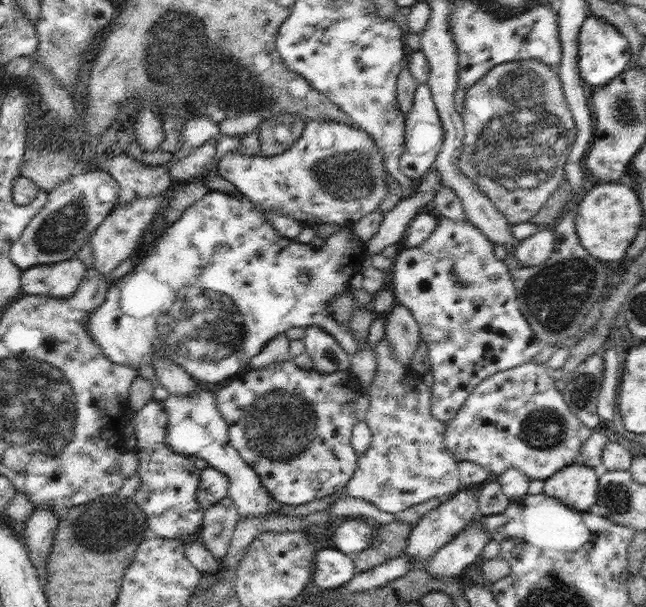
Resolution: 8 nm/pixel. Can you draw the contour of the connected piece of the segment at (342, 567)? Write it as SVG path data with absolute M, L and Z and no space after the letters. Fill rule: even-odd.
M333 546L319 547L313 565L314 585L325 590L346 585L356 572L353 557Z

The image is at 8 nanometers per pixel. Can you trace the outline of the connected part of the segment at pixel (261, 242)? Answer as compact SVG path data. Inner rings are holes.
M210 190L202 199L188 206L179 220L166 227L164 232L155 240L155 244L140 256L142 259L139 264L134 266L130 272L122 274L118 281L120 289L119 307L122 314L102 314L98 310L92 311L92 315L88 317L88 332L100 345L102 353L116 364L124 364L139 369L142 363L148 363L154 368L153 362L155 360L172 360L176 365L184 367L184 371L188 372L188 375L192 375L194 380L201 380L205 383L220 382L226 380L226 378L232 378L238 372L243 372L247 369L250 360L262 351L262 348L269 340L294 327L306 329L308 326L316 326L324 328L324 332L328 332L330 336L333 336L334 340L352 356L358 350L358 341L352 336L352 330L349 326L340 324L336 320L336 316L332 316L328 311L328 305L330 305L330 299L334 299L344 289L349 288L350 279L356 272L359 272L359 266L365 255L365 243L354 232L351 224L348 225L348 228L332 234L327 240L326 246L318 249L310 243L302 243L295 238L291 239L280 235L278 230L275 230L272 226L268 215L263 213L259 204L252 203L248 197L242 195L240 198L240 196L230 193Z

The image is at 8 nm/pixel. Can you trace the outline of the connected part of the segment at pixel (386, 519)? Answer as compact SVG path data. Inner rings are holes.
M343 495L336 499L336 501L329 506L329 510L331 516L330 521L336 519L337 516L366 516L366 518L372 518L372 520L376 520L376 522L381 525L396 521L394 514L384 512L368 501L348 495Z

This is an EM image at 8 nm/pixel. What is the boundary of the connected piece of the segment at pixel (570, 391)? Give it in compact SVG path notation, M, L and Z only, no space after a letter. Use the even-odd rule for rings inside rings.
M601 352L588 356L570 378L562 396L570 410L584 423L597 430L604 426L597 412L597 398L604 380L605 361Z

